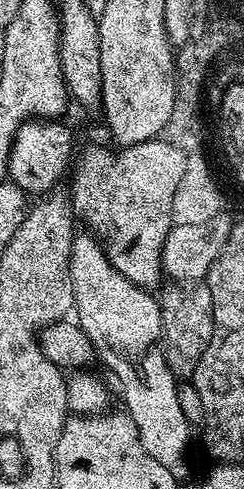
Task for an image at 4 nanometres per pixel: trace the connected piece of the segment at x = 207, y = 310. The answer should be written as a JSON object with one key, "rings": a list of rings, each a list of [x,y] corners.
{"rings":[[[171,284],[162,294],[159,294],[159,306],[162,314],[163,338],[162,346],[164,356],[172,374],[176,379],[190,379],[199,363],[199,358],[204,354],[212,340],[213,308],[212,293],[205,284],[197,284],[190,288]]]}

